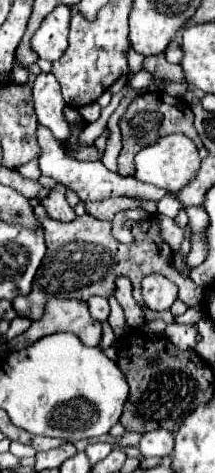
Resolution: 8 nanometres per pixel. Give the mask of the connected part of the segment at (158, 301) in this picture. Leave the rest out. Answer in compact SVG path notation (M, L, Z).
M146 275L142 279L142 295L146 307L154 311L162 311L162 309L170 309L170 305L176 301L178 287L164 275Z

